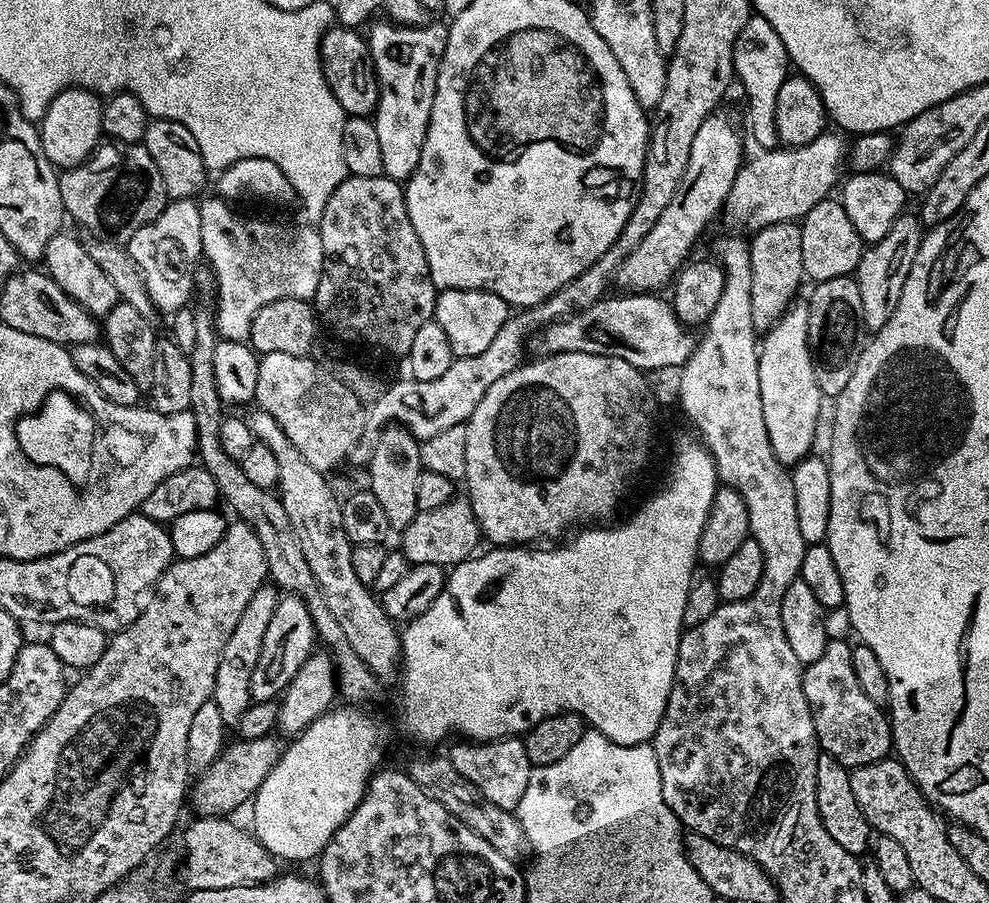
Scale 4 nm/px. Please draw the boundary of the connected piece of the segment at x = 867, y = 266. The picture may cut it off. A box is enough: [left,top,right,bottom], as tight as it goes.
[854,214,922,334]

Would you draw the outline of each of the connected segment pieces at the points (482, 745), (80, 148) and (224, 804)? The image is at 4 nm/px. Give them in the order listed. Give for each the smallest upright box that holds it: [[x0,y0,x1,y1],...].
[[446,736,534,813],[38,88,102,170],[190,734,282,818]]

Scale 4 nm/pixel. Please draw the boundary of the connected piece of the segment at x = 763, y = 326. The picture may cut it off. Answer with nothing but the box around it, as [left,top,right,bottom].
[750,220,806,334]

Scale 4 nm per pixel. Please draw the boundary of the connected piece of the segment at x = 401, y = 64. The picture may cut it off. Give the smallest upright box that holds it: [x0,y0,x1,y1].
[366,22,448,182]

